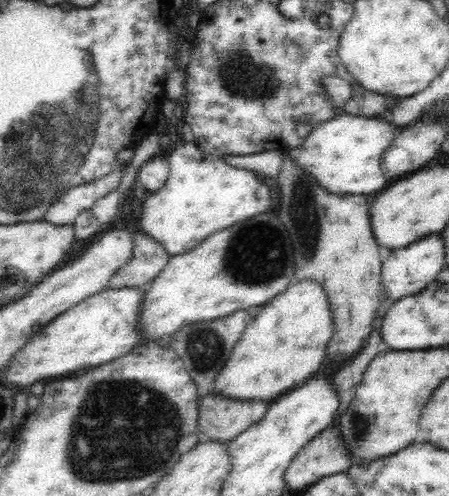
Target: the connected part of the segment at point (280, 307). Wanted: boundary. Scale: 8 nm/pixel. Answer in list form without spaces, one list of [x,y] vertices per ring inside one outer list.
[[[311,279],[292,281],[285,291],[271,299],[269,305],[265,303],[254,321],[245,328],[223,369],[215,375],[210,391],[227,398],[272,402],[316,373],[323,363],[325,349],[331,337],[333,337],[331,304],[323,286]]]

